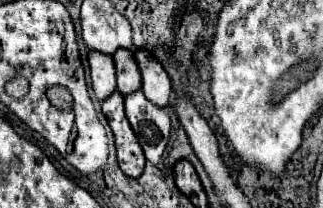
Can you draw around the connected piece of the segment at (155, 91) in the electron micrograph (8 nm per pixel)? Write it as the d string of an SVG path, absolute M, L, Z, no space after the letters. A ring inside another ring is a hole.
M136 49L134 57L142 73L142 91L146 99L150 99L158 107L168 107L172 85L162 63L156 57L152 57L148 49Z

